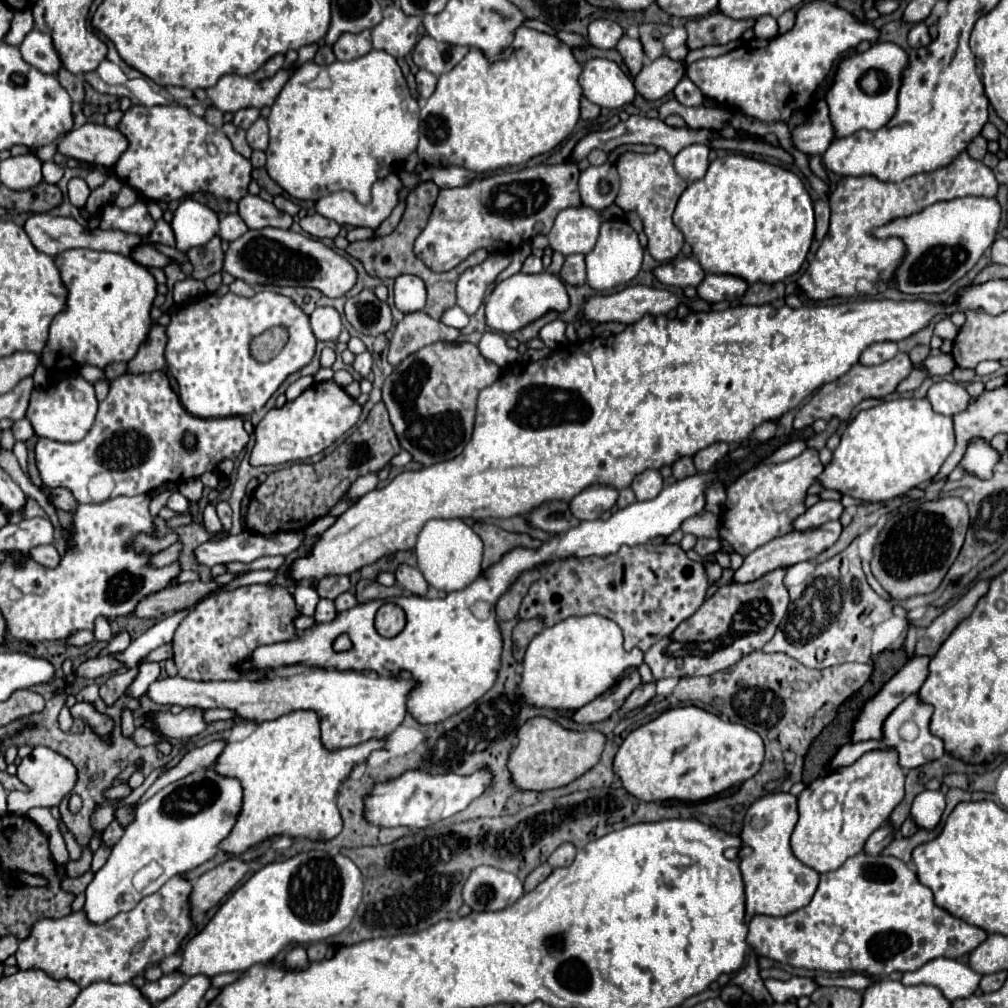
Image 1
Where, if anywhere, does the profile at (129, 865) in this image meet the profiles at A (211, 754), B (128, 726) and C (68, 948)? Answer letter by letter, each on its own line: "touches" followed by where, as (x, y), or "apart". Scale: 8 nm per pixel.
A: touches (172, 783)
B: apart
C: touches (130, 909)

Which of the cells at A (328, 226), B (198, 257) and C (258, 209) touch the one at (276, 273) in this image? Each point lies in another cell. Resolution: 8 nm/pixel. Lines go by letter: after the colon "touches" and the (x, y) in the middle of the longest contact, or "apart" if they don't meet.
A: touches (311, 235)
B: touches (223, 259)
C: touches (269, 226)

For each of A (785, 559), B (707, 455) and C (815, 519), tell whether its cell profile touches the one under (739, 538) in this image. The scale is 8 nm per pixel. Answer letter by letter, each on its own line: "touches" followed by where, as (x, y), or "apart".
A: touches (767, 542)
B: apart
C: touches (796, 517)

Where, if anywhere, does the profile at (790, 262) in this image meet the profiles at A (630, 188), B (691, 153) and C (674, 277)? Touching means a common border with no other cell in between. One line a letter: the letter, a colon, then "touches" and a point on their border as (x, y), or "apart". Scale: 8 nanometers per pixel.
A: touches (673, 214)
B: touches (703, 176)
C: touches (699, 263)

